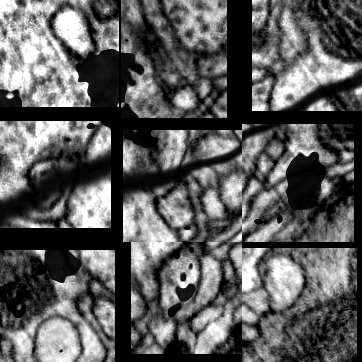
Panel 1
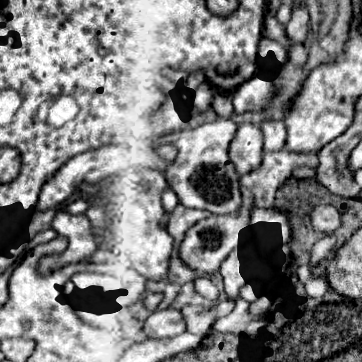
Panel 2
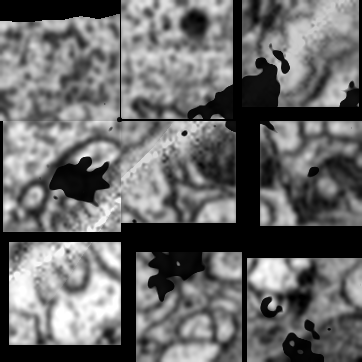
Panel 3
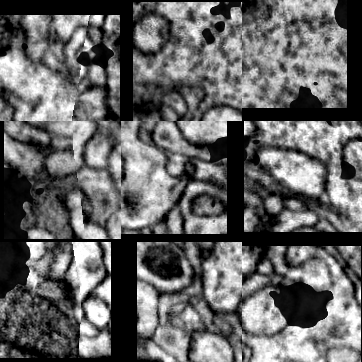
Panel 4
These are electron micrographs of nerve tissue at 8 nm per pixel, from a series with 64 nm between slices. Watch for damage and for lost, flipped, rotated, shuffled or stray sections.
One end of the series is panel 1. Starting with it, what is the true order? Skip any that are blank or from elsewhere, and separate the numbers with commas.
1, 4, 2, 3

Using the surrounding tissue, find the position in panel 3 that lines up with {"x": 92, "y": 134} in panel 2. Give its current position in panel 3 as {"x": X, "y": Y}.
{"x": 75, "y": 130}

